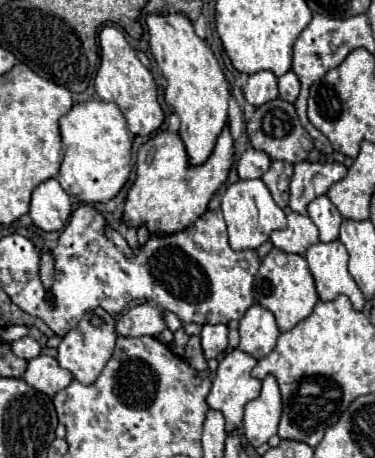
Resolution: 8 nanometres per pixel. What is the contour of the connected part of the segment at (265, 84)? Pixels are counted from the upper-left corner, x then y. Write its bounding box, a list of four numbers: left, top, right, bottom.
[244,70,278,108]

